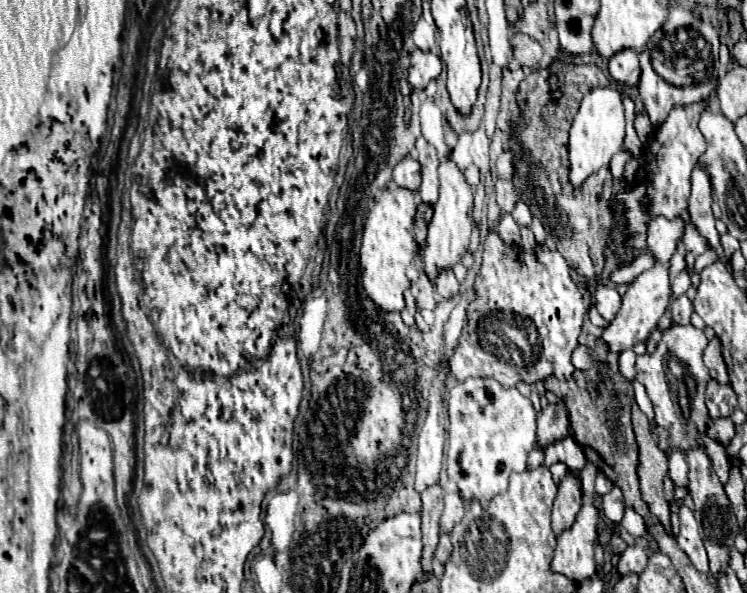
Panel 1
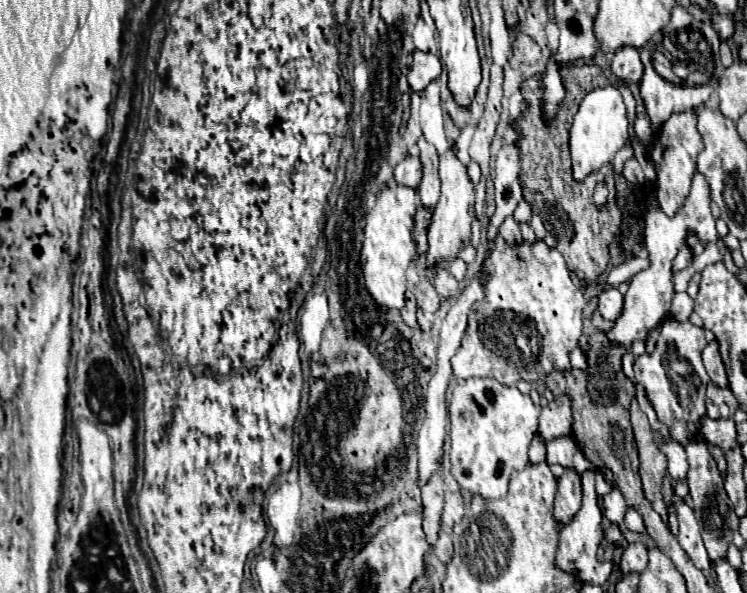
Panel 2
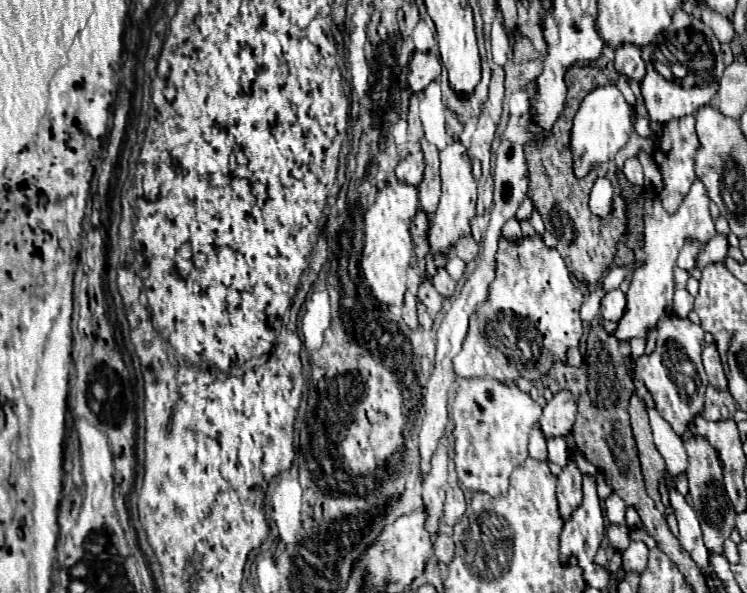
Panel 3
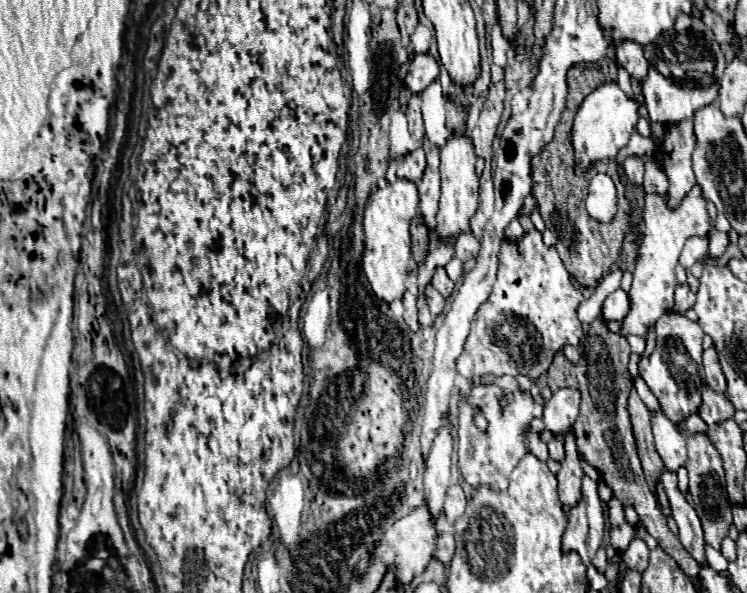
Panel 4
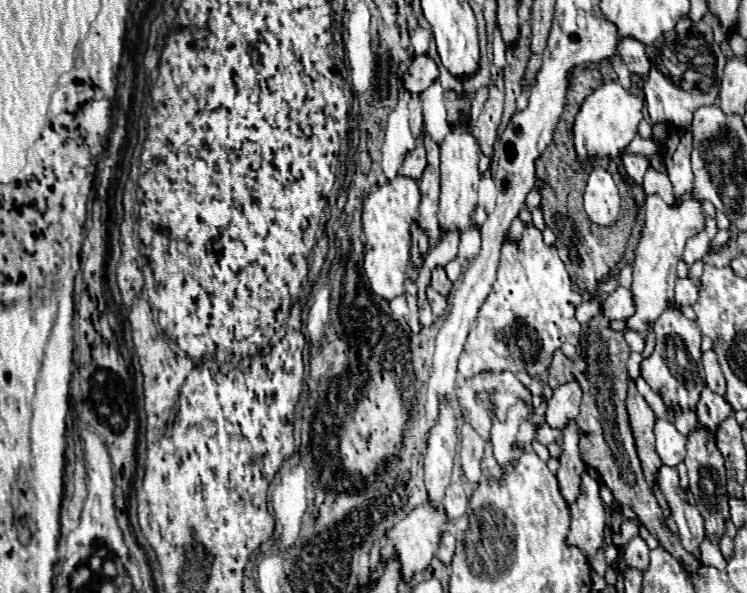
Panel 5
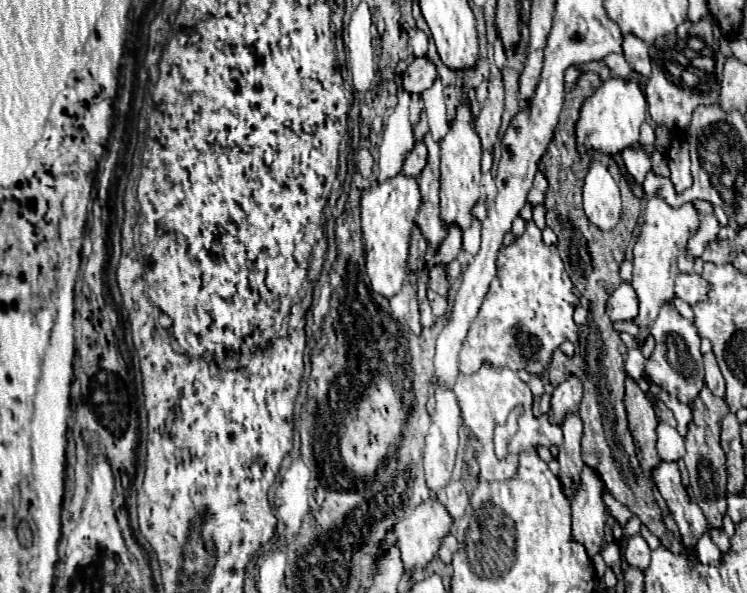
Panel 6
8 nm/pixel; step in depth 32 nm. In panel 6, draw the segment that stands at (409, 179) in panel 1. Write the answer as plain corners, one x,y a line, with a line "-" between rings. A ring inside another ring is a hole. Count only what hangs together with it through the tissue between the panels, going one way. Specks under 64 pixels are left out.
416,142
414,150
406,156
404,160
404,166
402,166
402,174
404,176
412,176
412,178
418,178
422,174
426,166
426,146
422,142

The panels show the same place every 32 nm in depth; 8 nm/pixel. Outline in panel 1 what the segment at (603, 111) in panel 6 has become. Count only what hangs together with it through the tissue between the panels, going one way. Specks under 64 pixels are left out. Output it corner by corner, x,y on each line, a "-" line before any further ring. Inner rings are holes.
594,88
584,96
580,102
580,110
574,116
570,128
570,142
568,142
568,158
570,158
570,184
580,188
582,182
600,170
600,166
608,166
614,154
622,150
624,142
624,106
618,90
612,88

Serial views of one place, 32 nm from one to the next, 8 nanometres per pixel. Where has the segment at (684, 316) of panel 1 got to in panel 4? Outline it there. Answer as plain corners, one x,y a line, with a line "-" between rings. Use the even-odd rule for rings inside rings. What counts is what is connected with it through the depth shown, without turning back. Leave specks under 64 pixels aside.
682,284
682,286
676,286
676,296
674,296
674,300
676,300
676,304
674,304
674,312
678,312
678,314
684,316
686,310
694,306
696,296
694,296
694,292
690,292
688,284

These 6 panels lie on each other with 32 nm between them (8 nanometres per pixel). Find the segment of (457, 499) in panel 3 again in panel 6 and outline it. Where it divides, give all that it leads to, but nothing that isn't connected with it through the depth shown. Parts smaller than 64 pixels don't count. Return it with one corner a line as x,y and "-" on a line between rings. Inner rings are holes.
450,482
446,486
446,510
452,518
460,518
466,512
470,498
466,494
466,488
462,482

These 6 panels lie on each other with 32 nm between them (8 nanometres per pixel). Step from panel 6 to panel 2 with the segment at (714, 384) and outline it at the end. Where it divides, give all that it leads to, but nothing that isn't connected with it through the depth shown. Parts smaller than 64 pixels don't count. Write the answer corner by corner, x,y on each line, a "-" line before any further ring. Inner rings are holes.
712,340
704,352
702,352
702,358
704,358
704,366
708,370
708,376
714,384
718,386
728,386
728,378
726,378
726,368
724,368
724,362
720,358
720,352
718,352
718,342

